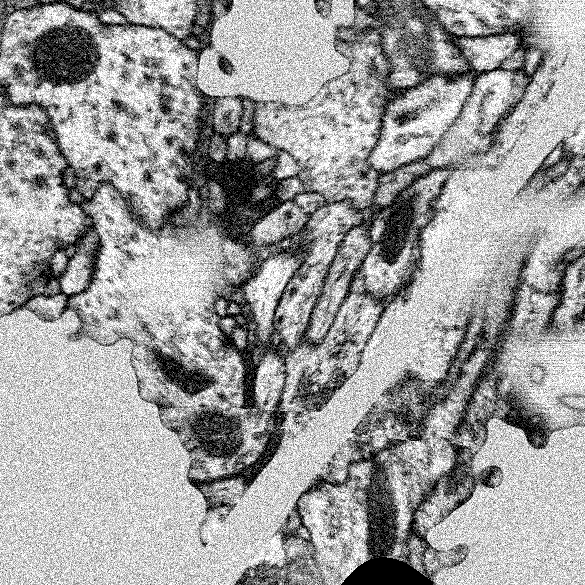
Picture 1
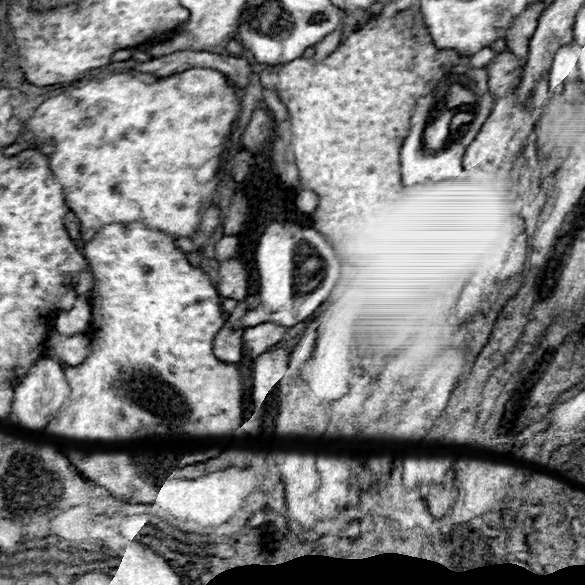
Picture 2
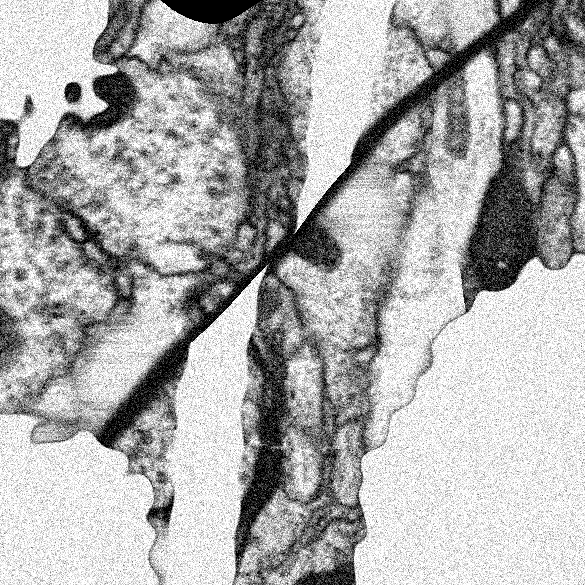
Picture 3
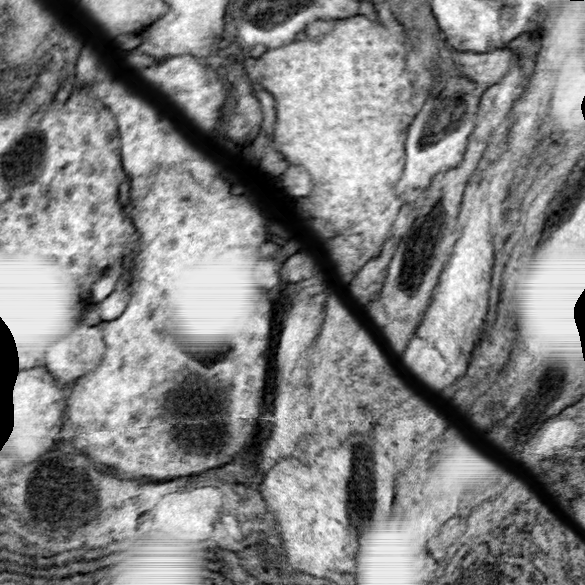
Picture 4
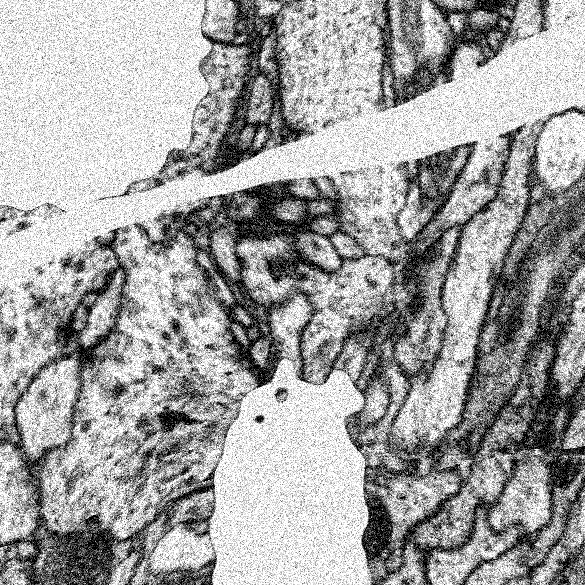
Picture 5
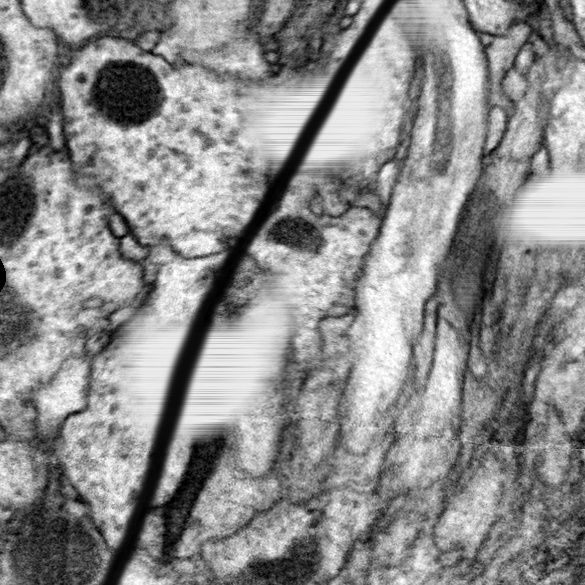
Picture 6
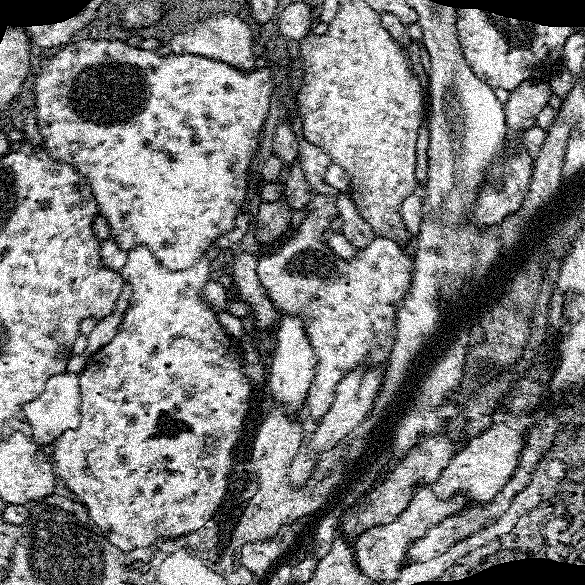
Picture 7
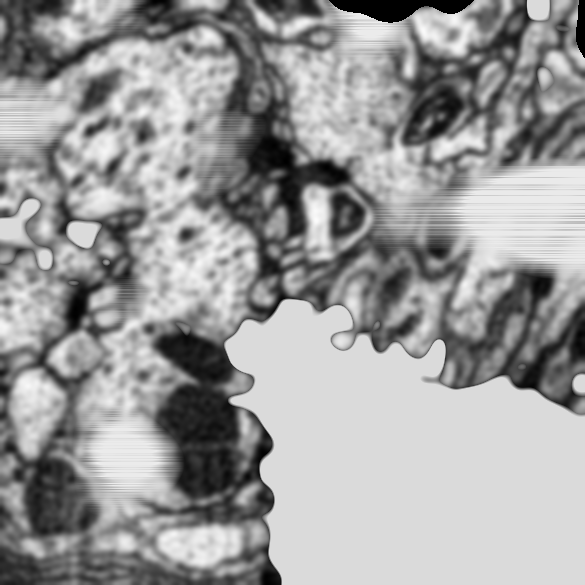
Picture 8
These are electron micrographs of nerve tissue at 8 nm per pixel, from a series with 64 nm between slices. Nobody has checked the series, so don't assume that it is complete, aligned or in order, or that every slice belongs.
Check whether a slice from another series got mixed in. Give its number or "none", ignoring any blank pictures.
none

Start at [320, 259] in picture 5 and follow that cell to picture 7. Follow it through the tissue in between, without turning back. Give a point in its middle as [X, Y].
[340, 245]

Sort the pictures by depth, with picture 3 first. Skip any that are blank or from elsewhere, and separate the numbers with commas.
3, 6, 7, 5, 1, 4, 8, 2

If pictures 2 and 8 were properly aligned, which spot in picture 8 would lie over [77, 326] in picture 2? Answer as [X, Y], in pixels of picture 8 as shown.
[107, 300]

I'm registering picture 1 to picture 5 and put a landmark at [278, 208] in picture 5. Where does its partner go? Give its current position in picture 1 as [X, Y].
[254, 198]

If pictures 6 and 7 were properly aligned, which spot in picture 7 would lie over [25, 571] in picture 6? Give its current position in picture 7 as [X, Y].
[40, 575]

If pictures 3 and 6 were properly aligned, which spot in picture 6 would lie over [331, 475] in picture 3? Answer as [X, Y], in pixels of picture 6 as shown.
[292, 451]

